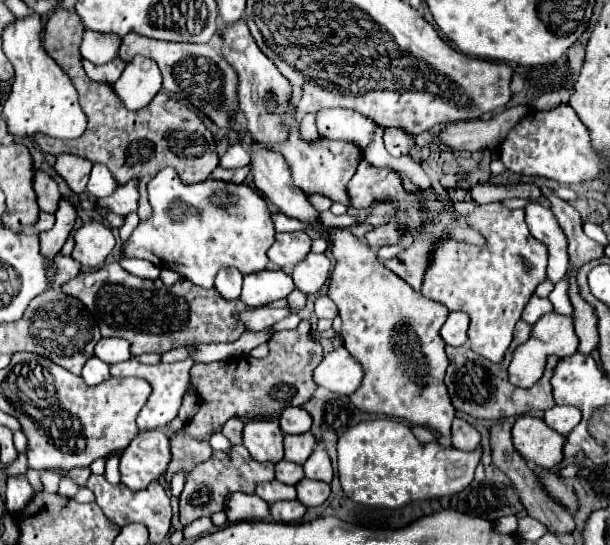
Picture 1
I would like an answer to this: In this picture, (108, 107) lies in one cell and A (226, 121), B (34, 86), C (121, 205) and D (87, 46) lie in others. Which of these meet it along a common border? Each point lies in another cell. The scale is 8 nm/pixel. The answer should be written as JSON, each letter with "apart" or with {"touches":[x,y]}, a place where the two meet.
{"A":{"touches":[179,99]},"B":{"touches":[80,107]},"C":{"touches":[136,188]},"D":{"touches":[80,44]}}

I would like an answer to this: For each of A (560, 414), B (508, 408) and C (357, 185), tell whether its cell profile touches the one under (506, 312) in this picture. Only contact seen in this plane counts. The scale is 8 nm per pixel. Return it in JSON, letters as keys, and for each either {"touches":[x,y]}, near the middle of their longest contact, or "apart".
{"A":"apart","B":{"touches":[505,351]},"C":{"touches":[456,241]}}

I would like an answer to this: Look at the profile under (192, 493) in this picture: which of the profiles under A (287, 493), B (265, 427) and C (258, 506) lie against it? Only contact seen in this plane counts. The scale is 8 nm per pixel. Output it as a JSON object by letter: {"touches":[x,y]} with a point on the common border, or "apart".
{"A":{"touches":[263,481]},"B":{"touches":[254,458]},"C":{"touches":[233,493]}}

